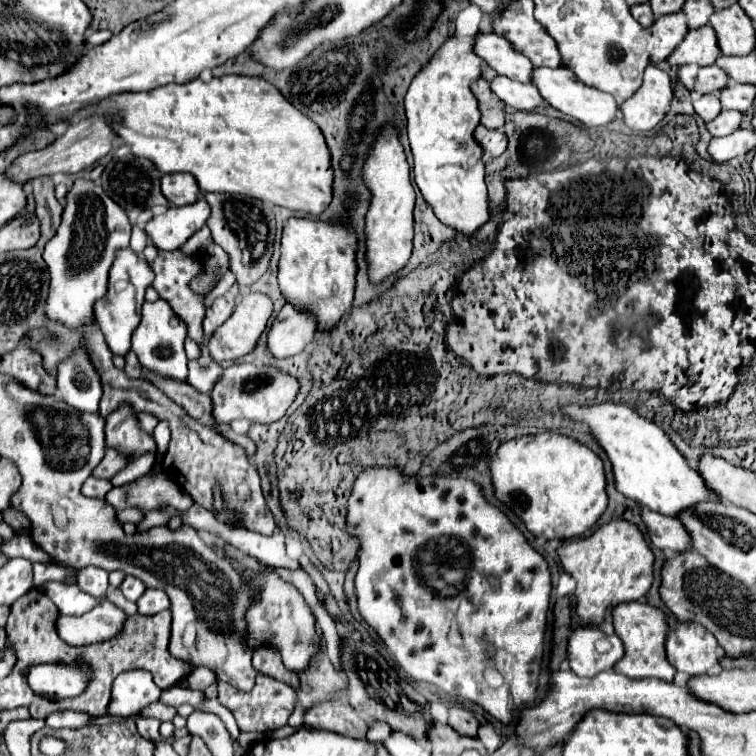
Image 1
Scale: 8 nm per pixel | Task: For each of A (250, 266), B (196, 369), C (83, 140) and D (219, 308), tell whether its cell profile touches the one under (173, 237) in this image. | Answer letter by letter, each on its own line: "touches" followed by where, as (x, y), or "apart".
A: touches (209, 208)
B: apart
C: apart
D: apart

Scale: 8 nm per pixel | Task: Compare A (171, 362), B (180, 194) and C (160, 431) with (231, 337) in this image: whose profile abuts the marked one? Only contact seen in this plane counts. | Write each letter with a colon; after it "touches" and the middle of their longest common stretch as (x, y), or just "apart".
A: apart
B: apart
C: apart

